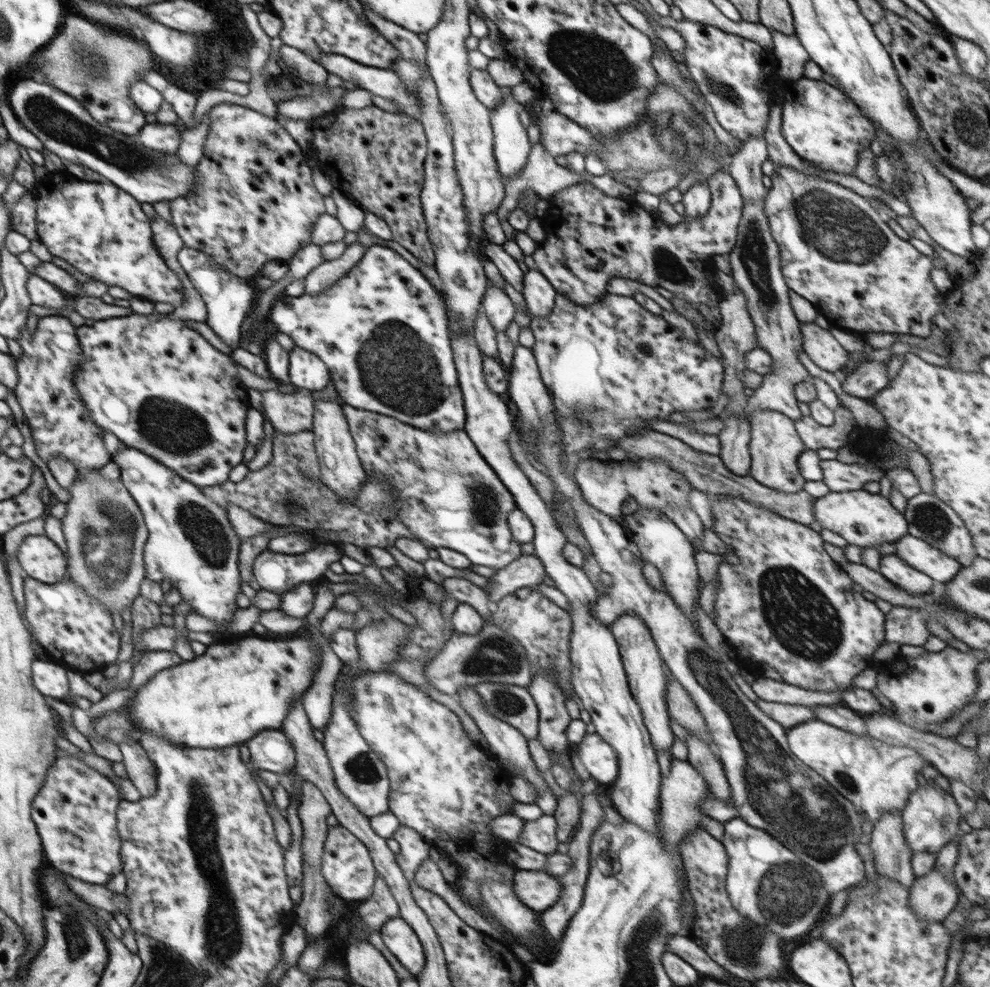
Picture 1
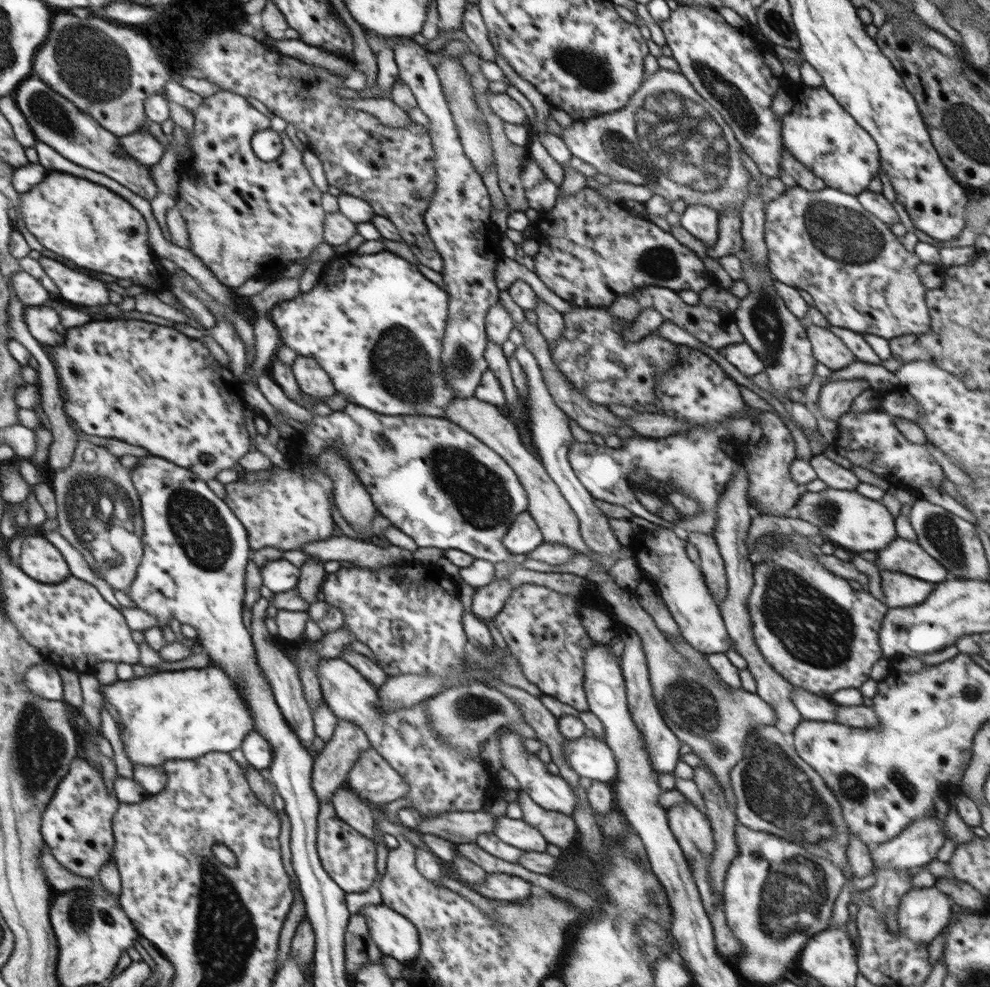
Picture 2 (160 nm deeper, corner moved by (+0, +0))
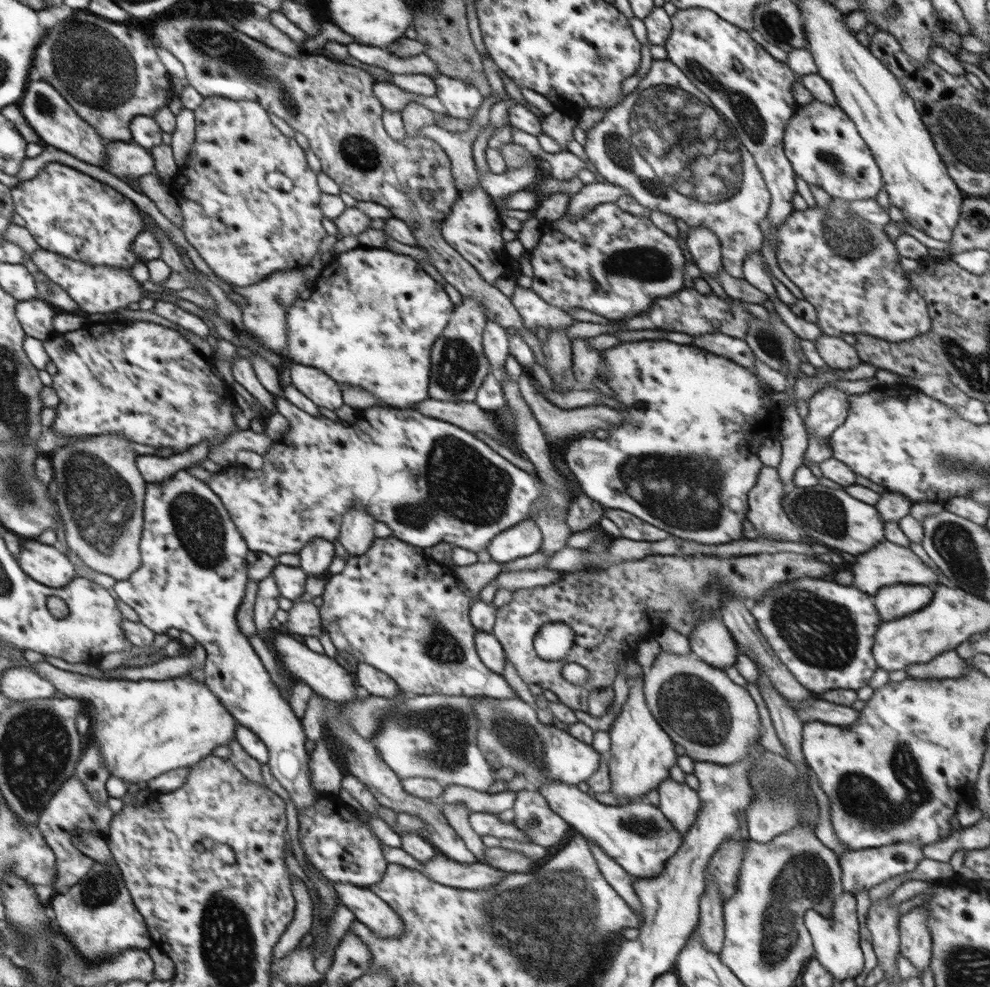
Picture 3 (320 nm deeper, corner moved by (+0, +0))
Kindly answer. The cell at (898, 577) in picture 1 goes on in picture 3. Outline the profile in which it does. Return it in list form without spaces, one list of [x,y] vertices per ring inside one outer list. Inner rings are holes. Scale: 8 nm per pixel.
[[[918,584],[884,586],[874,595],[874,607],[883,623],[918,612],[932,601],[933,590]]]

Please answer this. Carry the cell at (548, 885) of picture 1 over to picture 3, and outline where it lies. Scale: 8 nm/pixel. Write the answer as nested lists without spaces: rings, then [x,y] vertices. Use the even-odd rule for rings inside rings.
[[[441,853],[421,863],[421,872],[438,884],[468,890],[495,887],[507,873],[486,863],[461,863]]]

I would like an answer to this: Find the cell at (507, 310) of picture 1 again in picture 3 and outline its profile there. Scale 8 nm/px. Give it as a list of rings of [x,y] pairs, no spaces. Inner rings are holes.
[[[491,320],[485,324],[482,347],[492,373],[498,373],[509,357],[509,334],[506,328]]]

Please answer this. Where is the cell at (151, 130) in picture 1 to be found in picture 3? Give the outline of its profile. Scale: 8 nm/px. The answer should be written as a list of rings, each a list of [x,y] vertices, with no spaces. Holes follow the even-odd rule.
[[[110,141],[105,144],[105,170],[123,181],[134,180],[155,170],[154,157],[134,142]]]

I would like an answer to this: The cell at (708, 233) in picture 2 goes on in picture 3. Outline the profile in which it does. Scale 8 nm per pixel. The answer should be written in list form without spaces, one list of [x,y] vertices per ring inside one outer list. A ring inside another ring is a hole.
[[[705,226],[690,227],[686,248],[701,272],[718,280],[717,270],[723,266],[719,238]]]

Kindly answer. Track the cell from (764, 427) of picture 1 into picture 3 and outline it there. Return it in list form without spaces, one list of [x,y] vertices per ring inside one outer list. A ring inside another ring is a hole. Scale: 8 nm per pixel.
[[[763,465],[756,486],[747,493],[749,509],[746,519],[754,525],[760,537],[798,543],[803,533],[786,516],[782,506],[785,494],[777,468]]]

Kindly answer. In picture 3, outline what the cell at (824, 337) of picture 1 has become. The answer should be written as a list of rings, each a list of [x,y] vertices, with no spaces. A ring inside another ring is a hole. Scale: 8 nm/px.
[[[822,334],[814,342],[820,358],[832,368],[852,370],[861,363],[855,347],[842,337]]]

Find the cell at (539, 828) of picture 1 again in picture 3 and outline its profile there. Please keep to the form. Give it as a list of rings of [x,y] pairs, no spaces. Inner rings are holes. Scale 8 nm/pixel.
[[[474,812],[470,814],[470,825],[476,834],[480,836],[490,835],[499,839],[509,838],[521,843],[532,843],[514,822],[504,823],[498,816],[486,812]]]

